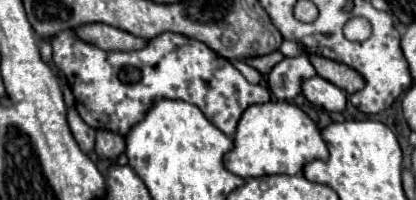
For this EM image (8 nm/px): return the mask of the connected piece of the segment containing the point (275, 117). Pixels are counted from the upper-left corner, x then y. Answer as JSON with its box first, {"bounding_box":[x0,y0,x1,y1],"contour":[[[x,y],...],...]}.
{"bounding_box":[224,101,328,179],"contour":[[[268,101],[264,105],[250,105],[244,111],[234,135],[234,149],[224,157],[224,165],[234,175],[242,179],[252,179],[264,175],[298,175],[306,163],[316,159],[328,161],[328,147],[320,137],[318,125],[292,101]]]}

